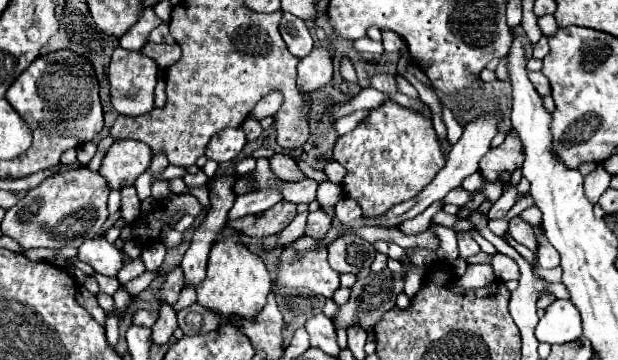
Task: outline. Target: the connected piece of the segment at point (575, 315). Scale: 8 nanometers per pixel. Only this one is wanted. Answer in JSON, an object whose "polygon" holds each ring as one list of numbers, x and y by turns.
{"polygon":[[555,300,539,320,535,336,539,342,547,344,567,344,577,340,581,336,581,320,575,304,571,304,571,300]]}

